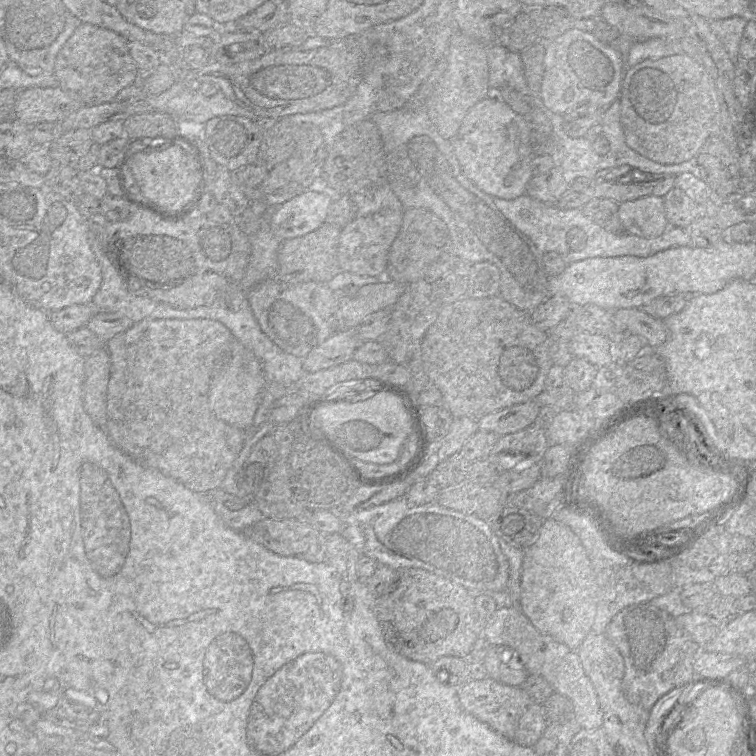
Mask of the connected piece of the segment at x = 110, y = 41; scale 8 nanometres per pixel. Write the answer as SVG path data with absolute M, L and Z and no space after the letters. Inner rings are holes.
M81 23L56 56L54 73L57 87L76 93L84 105L114 102L117 94L131 85L140 72L129 54L127 43L113 31Z

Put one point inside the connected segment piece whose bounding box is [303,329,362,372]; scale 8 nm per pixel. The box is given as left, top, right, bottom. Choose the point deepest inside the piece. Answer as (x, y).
(340, 347)

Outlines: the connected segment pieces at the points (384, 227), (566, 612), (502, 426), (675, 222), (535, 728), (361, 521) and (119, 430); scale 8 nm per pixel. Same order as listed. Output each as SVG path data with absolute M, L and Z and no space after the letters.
M384 209L365 217L356 217L345 225L340 234L338 259L342 272L360 276L380 276L385 273L390 247L403 221L403 211Z
M549 518L534 543L523 551L520 610L540 632L577 649L591 630L597 610L596 578L585 548L570 527Z
M534 400L517 404L477 419L479 430L500 436L521 431L533 424L541 407Z
M677 187L664 196L664 208L669 227L685 228L703 214L702 205Z
M490 677L470 680L458 689L458 697L466 712L521 746L533 747L548 726L541 704L519 686L506 685Z
M398 498L342 516L342 529L339 533L352 543L361 555L373 558L379 565L387 565L395 570L425 569L471 590L474 598L479 593L499 592L507 587L509 562L502 553L498 538L489 523L475 515L446 508L437 502L413 505L404 498Z
M144 319L110 339L106 343L111 367L104 429L111 443L197 494L219 488L245 442L245 431L217 419L208 402L212 375L227 362L227 345L233 339L222 323L210 319Z

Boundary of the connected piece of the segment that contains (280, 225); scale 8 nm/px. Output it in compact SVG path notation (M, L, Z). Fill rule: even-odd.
M307 190L276 209L271 208L269 225L273 233L283 241L319 229L326 223L334 197L328 190Z

